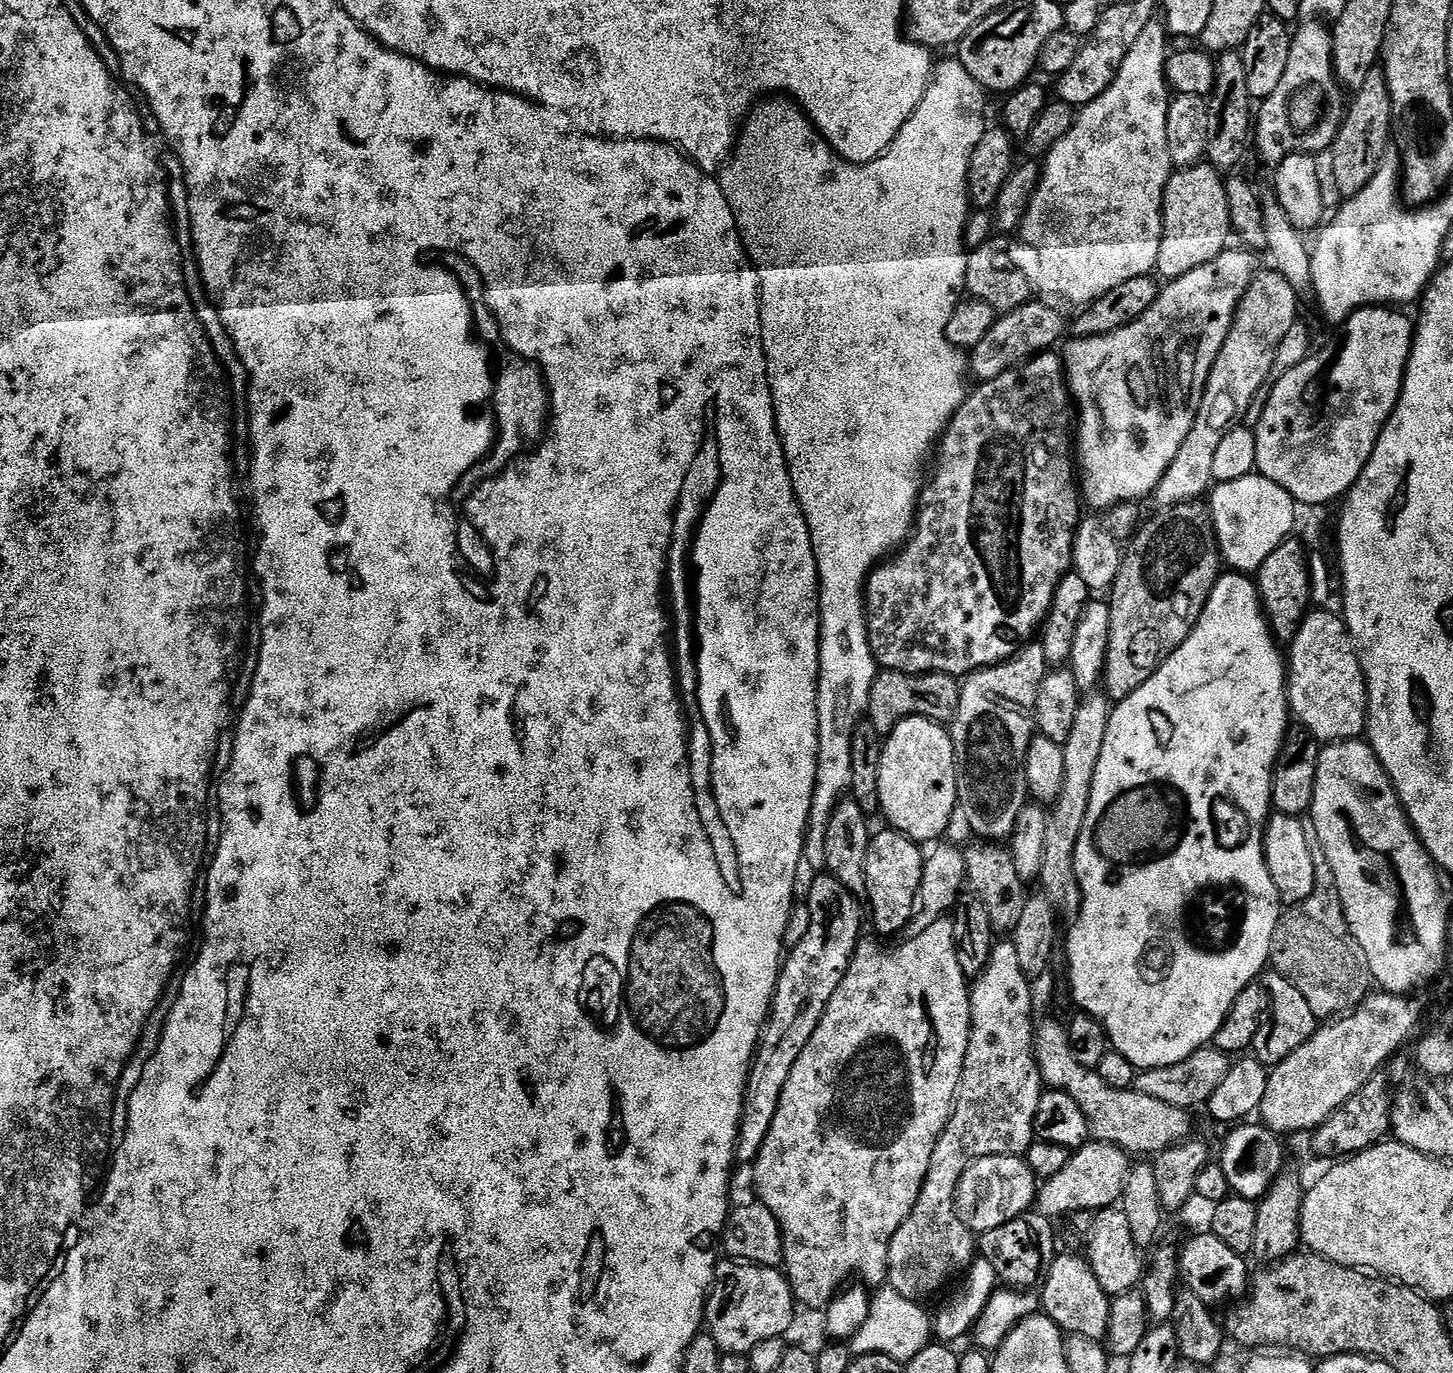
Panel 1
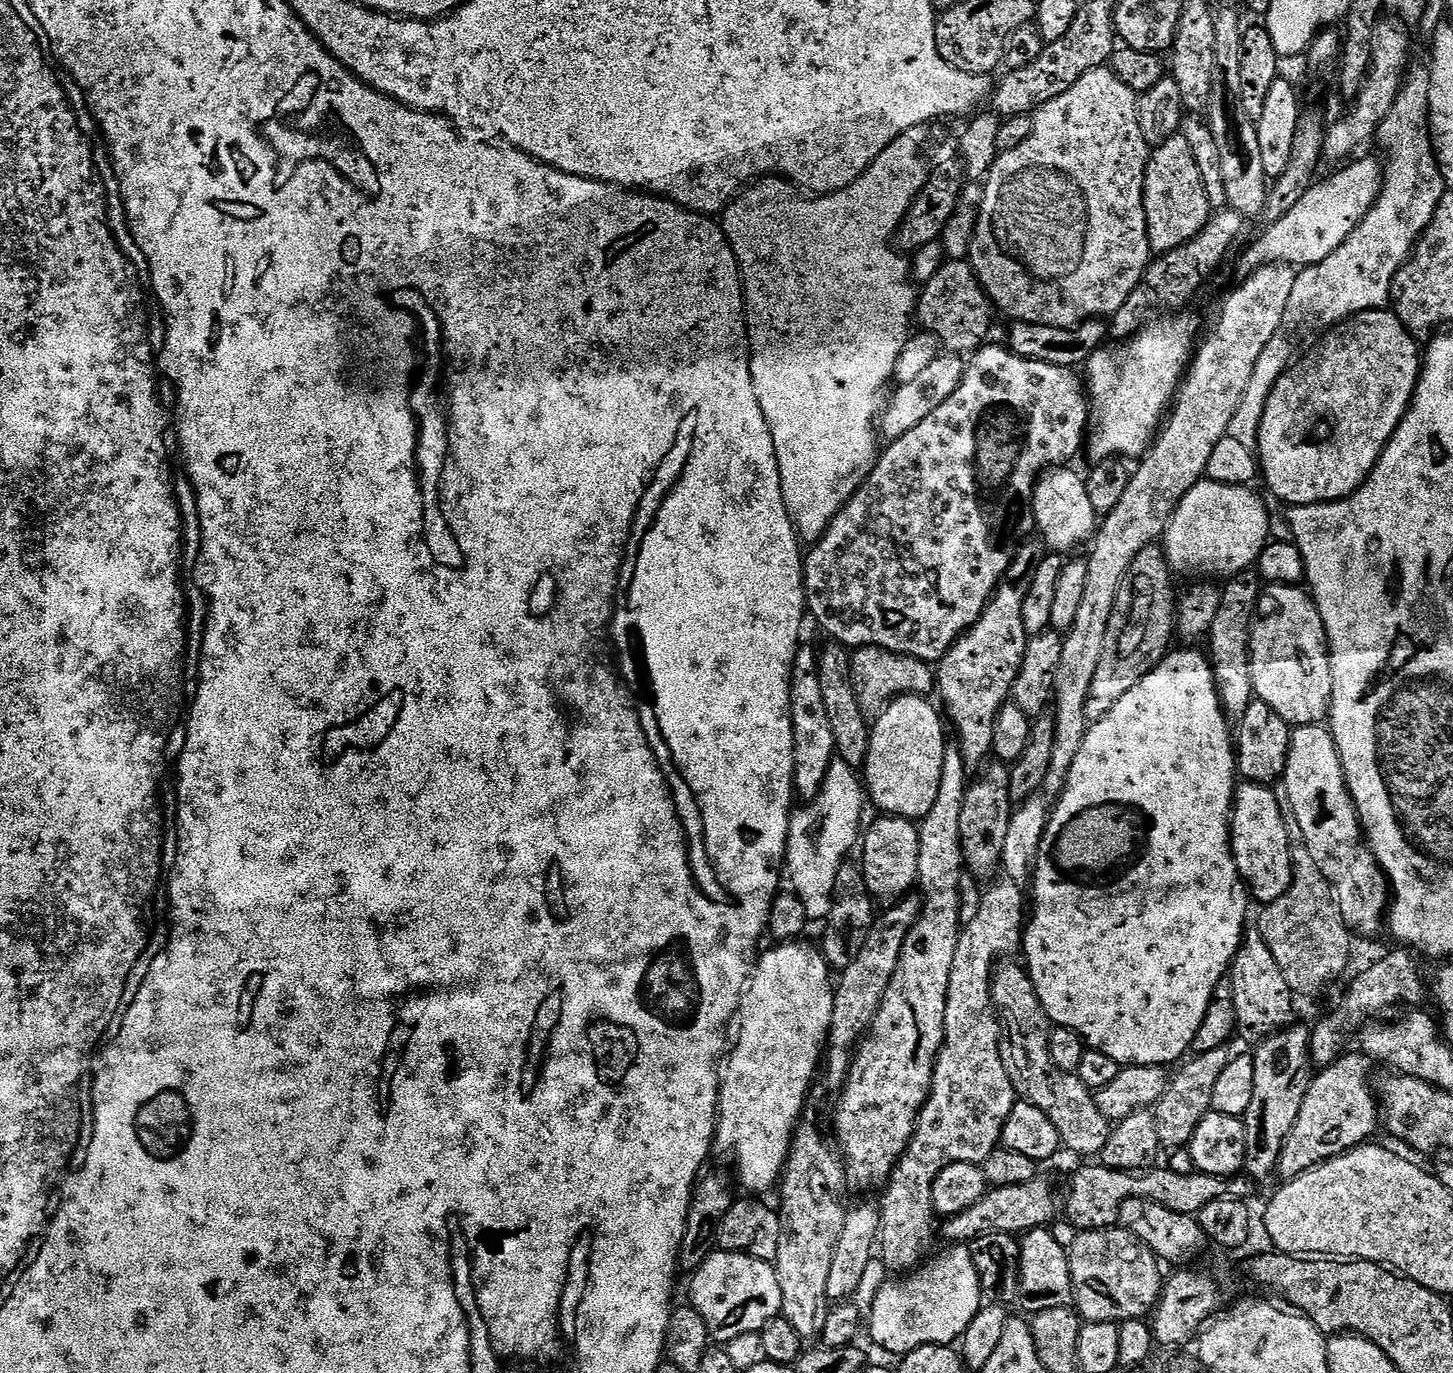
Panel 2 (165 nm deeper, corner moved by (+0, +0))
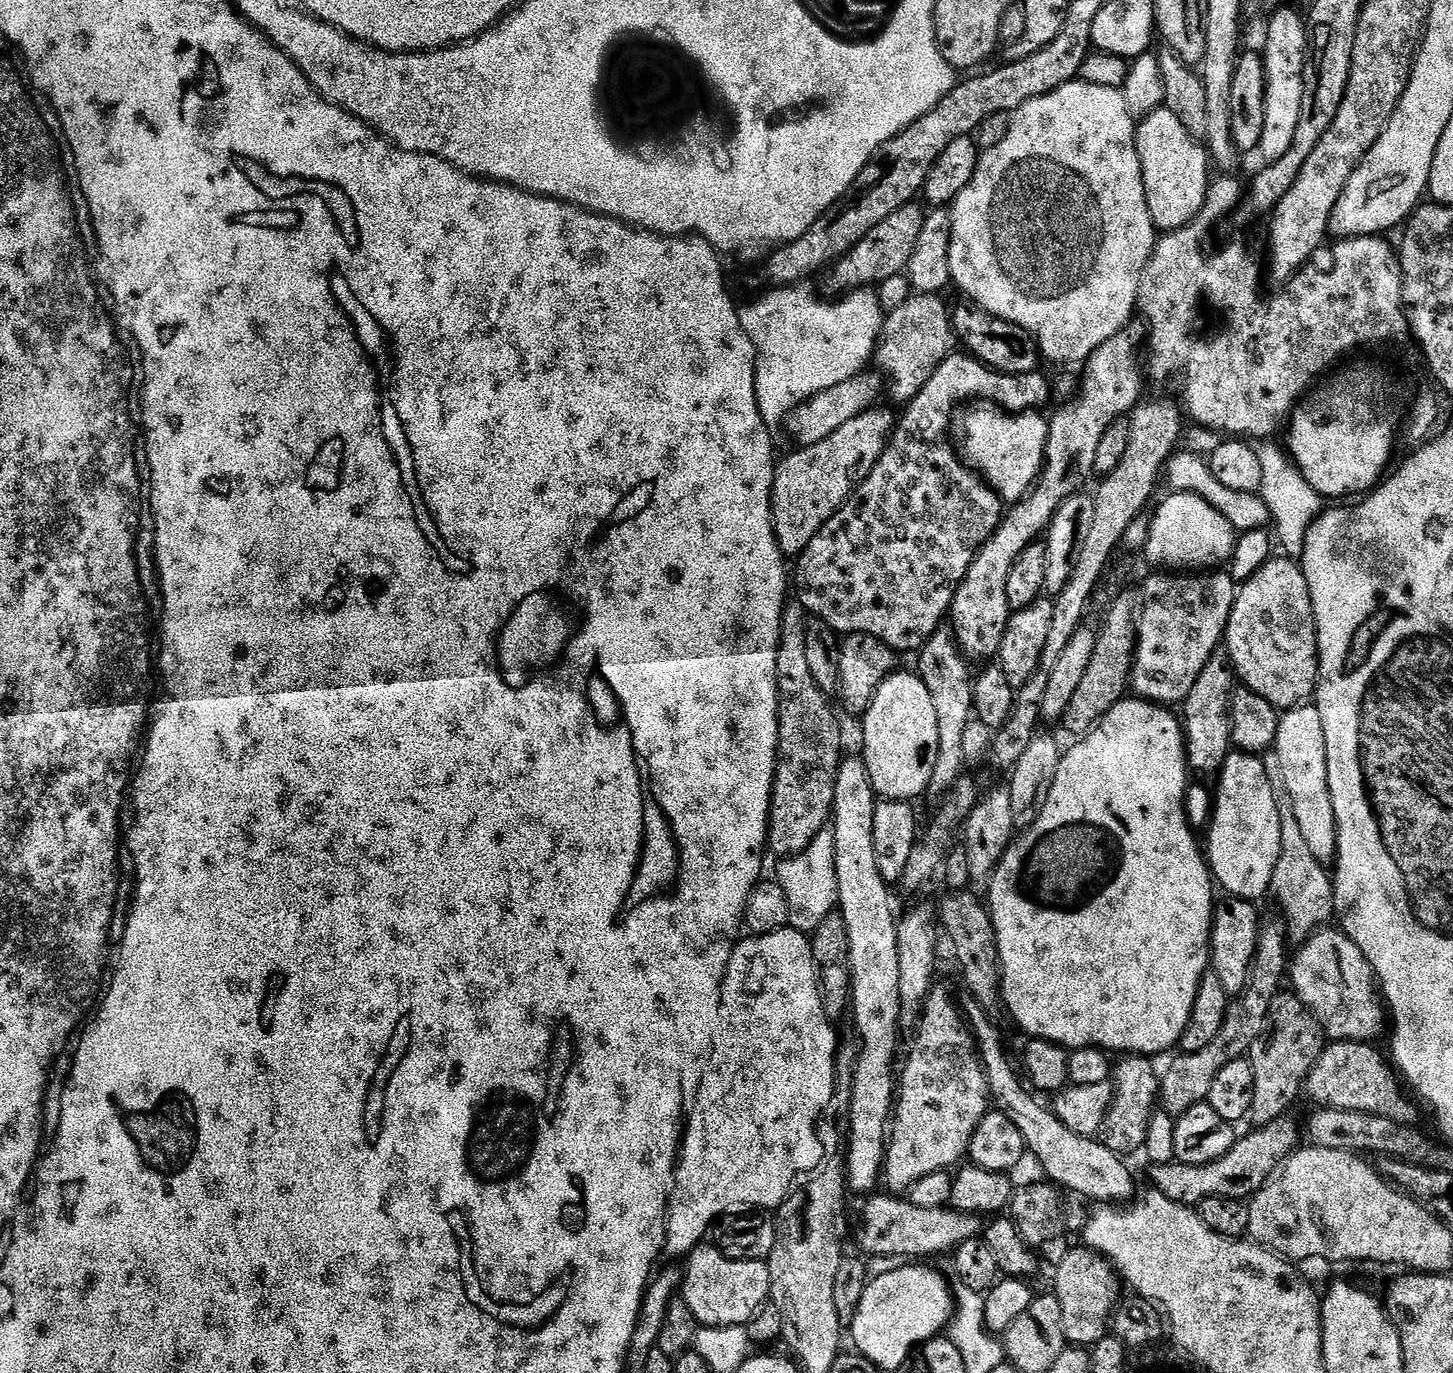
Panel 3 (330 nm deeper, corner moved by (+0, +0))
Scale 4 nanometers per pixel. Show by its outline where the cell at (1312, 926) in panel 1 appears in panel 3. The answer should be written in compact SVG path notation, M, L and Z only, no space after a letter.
M1275 750L1262 756L1266 766L1266 778L1270 778L1270 790L1274 790L1274 802L1278 805L1278 818L1282 826L1282 850L1278 854L1278 866L1274 866L1271 895L1276 895L1280 903L1278 909L1292 942L1303 942L1313 932L1320 931L1333 919L1336 907L1332 893L1332 876L1325 865L1306 847L1302 829L1298 827L1298 817L1294 815L1294 802L1290 802L1290 790L1286 790L1286 778L1282 774L1282 761Z

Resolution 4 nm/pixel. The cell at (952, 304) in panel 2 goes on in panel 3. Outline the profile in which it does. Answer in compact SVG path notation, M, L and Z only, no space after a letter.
M914 294L902 302L898 310L884 317L884 327L874 349L874 364L886 377L887 395L892 395L900 406L907 405L918 390L930 382L934 370L938 370L940 363L954 351L952 317L949 305L944 305L943 298L940 294Z

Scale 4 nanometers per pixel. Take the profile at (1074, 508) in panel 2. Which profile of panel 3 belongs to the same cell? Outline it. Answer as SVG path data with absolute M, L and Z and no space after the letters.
M972 402L967 408L968 412L961 411L954 424L959 455L998 493L1001 500L1023 500L1044 466L1048 420L1040 417L1041 413L1036 410L1013 414L987 402Z

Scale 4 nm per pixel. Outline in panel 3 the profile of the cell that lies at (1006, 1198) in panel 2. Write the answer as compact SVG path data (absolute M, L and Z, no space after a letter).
M872 1194L860 1208L860 1225L856 1228L859 1251L865 1257L876 1255L901 1258L924 1258L938 1252L951 1254L962 1242L977 1239L982 1232L981 1217L971 1212L960 1212L951 1206L927 1208L914 1206L911 1199L896 1194Z

